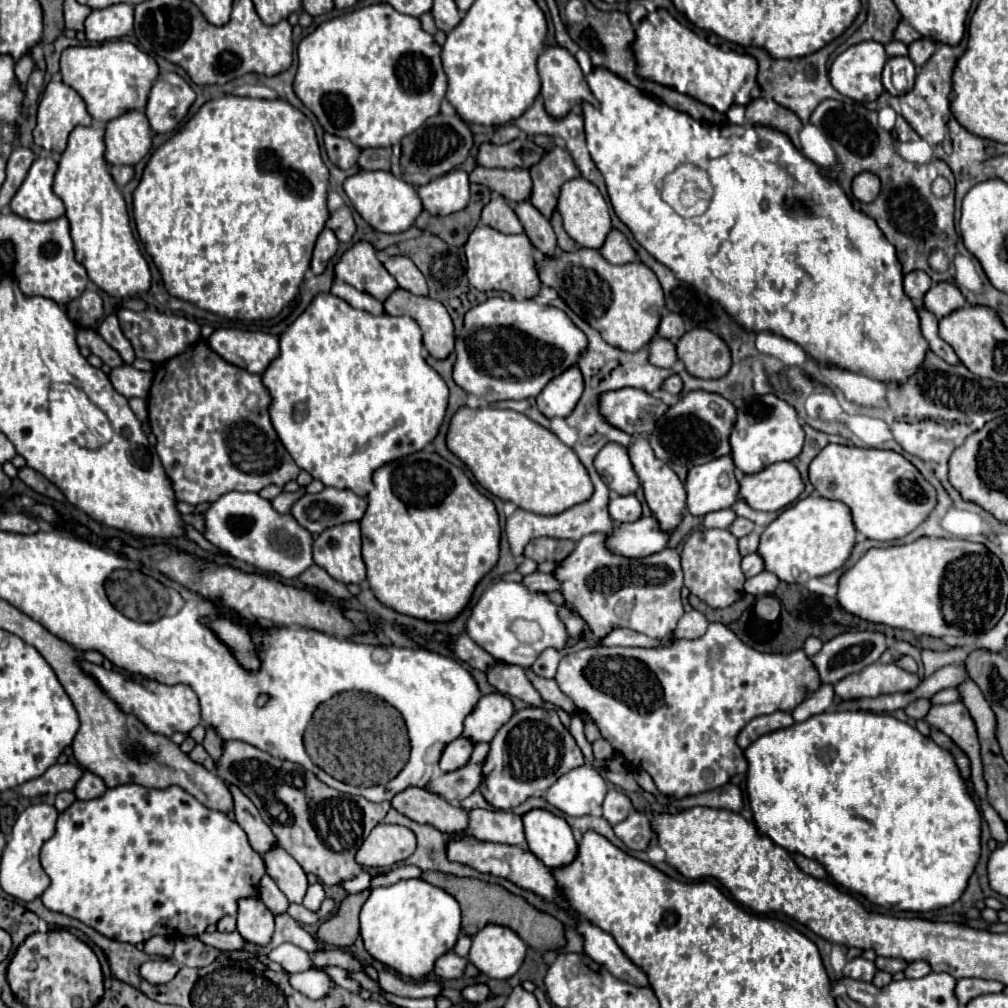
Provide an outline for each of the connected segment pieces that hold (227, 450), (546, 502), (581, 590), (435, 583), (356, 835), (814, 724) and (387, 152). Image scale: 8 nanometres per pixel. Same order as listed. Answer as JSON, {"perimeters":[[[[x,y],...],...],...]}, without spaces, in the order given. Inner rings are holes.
{"perimeters":[[[[204,339],[188,345],[184,353],[160,365],[160,369],[154,373],[154,381],[148,393],[148,421],[150,427],[154,427],[154,435],[158,439],[156,453],[178,501],[186,501],[190,505],[212,503],[228,491],[258,493],[266,485],[284,487],[288,481],[298,477],[298,465],[284,449],[270,423],[270,403],[271,399],[260,381],[260,375],[248,373],[246,369],[224,361]],[[246,395],[258,397],[258,403],[252,409],[246,405]]],[[[462,407],[450,419],[446,443],[486,491],[538,515],[558,515],[590,499],[594,491],[572,447],[518,411]]],[[[604,533],[582,537],[576,543],[576,549],[554,569],[552,575],[562,583],[566,601],[574,603],[574,609],[590,623],[598,637],[604,637],[610,627],[618,625],[644,633],[652,639],[666,639],[684,615],[680,599],[680,555],[674,549],[664,549],[644,559],[626,559],[612,555],[604,547],[604,537]]],[[[430,449],[390,461],[374,471],[368,509],[360,519],[362,559],[376,599],[398,613],[426,621],[450,621],[470,601],[476,583],[496,565],[500,525],[494,503],[480,495],[462,469]]],[[[224,741],[214,773],[226,785],[234,783],[256,805],[256,809],[262,809],[260,815],[276,835],[278,845],[290,853],[306,873],[314,873],[324,885],[338,885],[362,869],[354,861],[354,855],[392,807],[388,801],[372,803],[364,797],[352,797],[330,789],[304,767],[274,759],[242,741]]],[[[824,711],[820,715],[812,715],[802,723],[794,723],[792,727],[762,735],[744,751],[744,757],[748,761],[748,777],[746,777],[748,801],[758,833],[770,837],[776,845],[784,847],[788,853],[800,853],[808,859],[816,859],[826,867],[830,877],[848,891],[860,893],[868,901],[886,909],[922,913],[952,905],[966,889],[968,877],[972,875],[976,861],[980,857],[980,813],[974,799],[966,791],[966,783],[962,781],[950,751],[938,747],[930,737],[924,737],[916,727],[910,727],[908,723],[882,713]]],[[[436,115],[428,119],[418,131],[406,135],[402,139],[402,147],[394,151],[394,147],[366,147],[358,149],[356,165],[366,171],[390,171],[400,179],[406,179],[414,185],[424,185],[426,181],[440,177],[452,169],[456,169],[472,151],[474,141],[470,129],[462,123],[458,115]]]]}

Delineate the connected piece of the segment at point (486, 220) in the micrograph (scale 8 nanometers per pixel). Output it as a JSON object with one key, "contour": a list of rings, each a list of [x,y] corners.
{"contour":[[[498,193],[492,195],[490,203],[482,211],[482,223],[490,225],[500,233],[522,233],[522,223],[518,221],[516,213],[510,209],[506,199]]]}

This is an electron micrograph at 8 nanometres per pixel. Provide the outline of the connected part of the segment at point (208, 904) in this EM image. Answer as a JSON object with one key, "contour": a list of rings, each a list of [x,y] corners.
{"contour":[[[118,785],[114,789],[108,789],[102,797],[92,799],[92,801],[74,801],[64,813],[58,815],[58,823],[56,823],[56,833],[42,845],[40,851],[40,863],[44,867],[44,871],[50,877],[50,887],[44,891],[42,895],[42,903],[50,909],[50,911],[58,911],[64,913],[68,917],[74,917],[86,925],[90,925],[92,929],[96,929],[98,933],[116,939],[116,941],[124,941],[124,943],[142,943],[148,941],[154,935],[162,935],[162,937],[196,937],[200,933],[204,933],[208,929],[208,925],[216,925],[218,919],[226,917],[226,915],[238,915],[238,899],[248,899],[248,897],[260,897],[258,895],[258,883],[260,879],[266,875],[266,865],[264,859],[250,847],[246,833],[242,831],[242,827],[228,819],[228,815],[208,809],[204,807],[198,799],[194,799],[190,793],[186,793],[180,787],[168,787],[168,789],[146,789],[140,785]]]}

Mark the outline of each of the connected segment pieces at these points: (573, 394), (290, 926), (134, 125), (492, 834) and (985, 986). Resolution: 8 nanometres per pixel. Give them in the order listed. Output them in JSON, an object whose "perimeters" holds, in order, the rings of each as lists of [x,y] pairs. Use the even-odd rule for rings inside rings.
{"perimeters":[[[[568,367],[562,375],[554,377],[536,397],[538,409],[548,417],[568,417],[584,391],[582,373],[578,367]]],[[[282,913],[282,915],[276,915],[276,933],[274,933],[268,949],[274,949],[274,947],[278,947],[280,943],[286,943],[286,941],[298,945],[300,949],[304,949],[308,953],[316,951],[316,947],[322,947],[322,943],[318,945],[318,941],[314,937],[310,937],[300,927],[300,923],[296,923],[288,913]]],[[[128,111],[112,119],[106,125],[104,143],[110,165],[136,165],[150,149],[150,125],[144,111]]],[[[472,809],[470,811],[470,827],[472,827],[472,835],[480,841],[526,847],[522,817],[512,815],[508,811]]],[[[960,979],[954,987],[954,995],[958,999],[960,1007],[966,1007],[970,999],[986,995],[986,993],[1000,993],[1004,989],[998,981],[986,981],[986,979]]]]}

